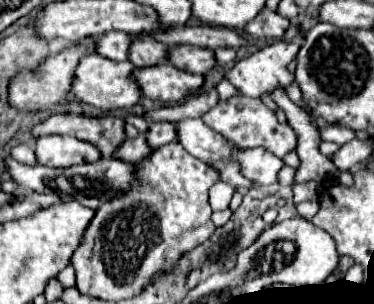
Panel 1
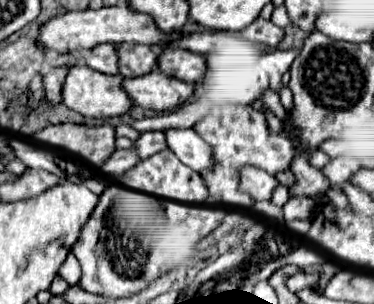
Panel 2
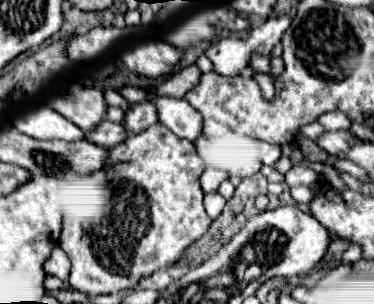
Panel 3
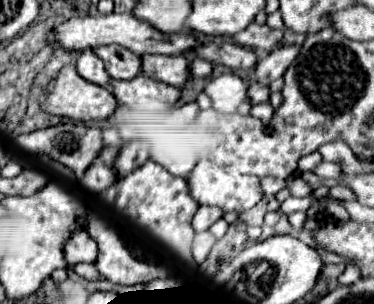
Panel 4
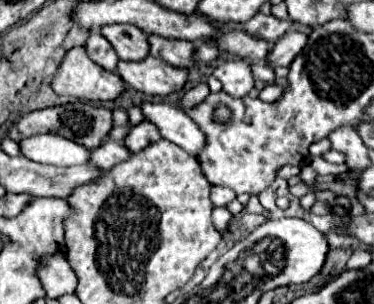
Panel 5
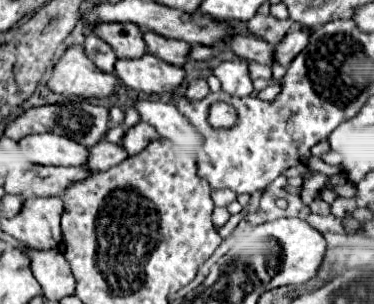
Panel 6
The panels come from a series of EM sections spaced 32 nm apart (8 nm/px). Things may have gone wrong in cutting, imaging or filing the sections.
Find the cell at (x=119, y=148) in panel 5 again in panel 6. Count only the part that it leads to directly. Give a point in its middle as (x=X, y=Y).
(x=106, y=155)

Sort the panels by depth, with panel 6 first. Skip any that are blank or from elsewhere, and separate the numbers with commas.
6, 5, 4, 3, 2, 1

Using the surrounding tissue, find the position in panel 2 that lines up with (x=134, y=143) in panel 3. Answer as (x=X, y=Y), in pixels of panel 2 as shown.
(x=138, y=169)

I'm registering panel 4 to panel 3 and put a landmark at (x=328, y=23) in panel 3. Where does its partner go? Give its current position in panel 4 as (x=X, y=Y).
(x=335, y=55)

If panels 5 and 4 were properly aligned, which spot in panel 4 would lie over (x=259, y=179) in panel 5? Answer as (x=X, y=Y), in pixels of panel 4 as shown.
(x=248, y=195)

